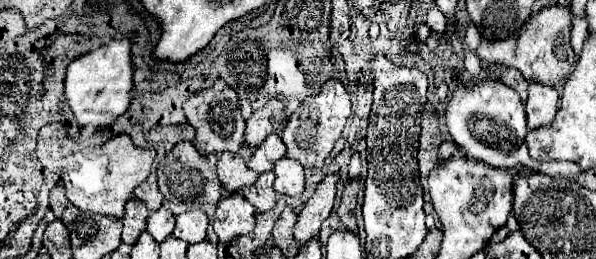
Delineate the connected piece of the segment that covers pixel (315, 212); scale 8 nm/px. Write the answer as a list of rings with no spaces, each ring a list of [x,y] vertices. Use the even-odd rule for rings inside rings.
[[[336,174],[326,176],[318,184],[314,196],[306,202],[306,206],[298,214],[298,222],[294,228],[294,238],[298,242],[308,242],[314,236],[318,236],[322,222],[330,216],[330,210],[334,204],[334,194],[336,194],[336,182],[338,182]]]

